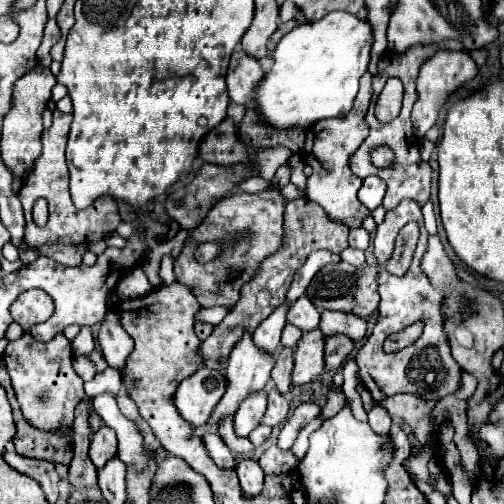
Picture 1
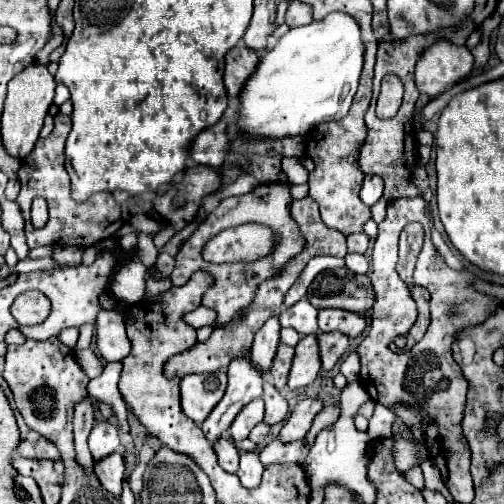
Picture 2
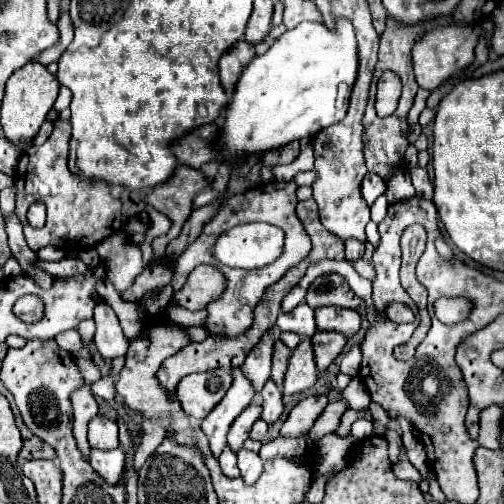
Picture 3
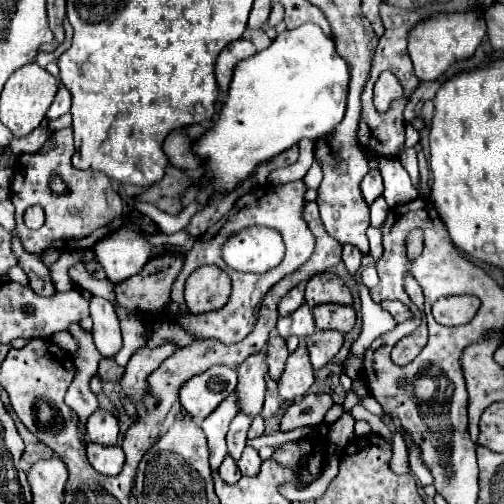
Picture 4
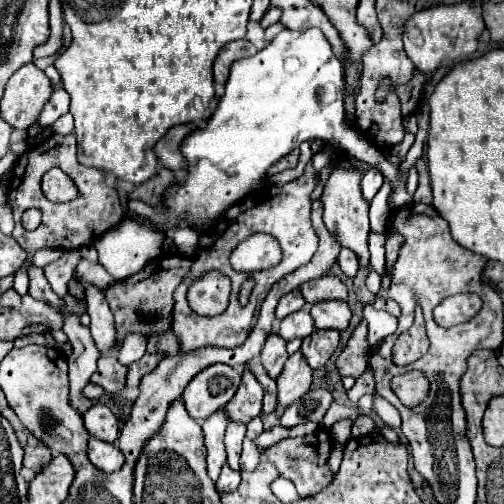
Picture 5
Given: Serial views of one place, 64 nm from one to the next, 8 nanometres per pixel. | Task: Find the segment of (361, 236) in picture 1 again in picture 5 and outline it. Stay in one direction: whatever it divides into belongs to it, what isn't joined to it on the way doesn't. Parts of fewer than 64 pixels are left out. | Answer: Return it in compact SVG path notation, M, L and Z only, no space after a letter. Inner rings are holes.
M342 248L340 256L338 256L338 266L346 276L354 276L358 272L358 258L354 252L350 252L348 248Z

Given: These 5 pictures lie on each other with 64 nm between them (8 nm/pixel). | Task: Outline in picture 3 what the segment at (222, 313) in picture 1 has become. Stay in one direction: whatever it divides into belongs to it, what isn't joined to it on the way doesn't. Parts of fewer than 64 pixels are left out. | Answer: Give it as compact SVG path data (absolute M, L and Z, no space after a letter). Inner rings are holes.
M176 305L167 311L167 316L171 321L185 327L201 326L207 315L206 309L192 312Z

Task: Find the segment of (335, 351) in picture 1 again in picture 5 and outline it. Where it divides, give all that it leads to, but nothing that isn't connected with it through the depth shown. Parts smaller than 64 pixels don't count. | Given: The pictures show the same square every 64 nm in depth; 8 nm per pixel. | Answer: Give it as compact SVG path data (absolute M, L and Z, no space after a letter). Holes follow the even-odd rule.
M314 330L312 336L302 340L300 352L304 354L310 368L322 368L336 350L338 342L340 342L338 330Z

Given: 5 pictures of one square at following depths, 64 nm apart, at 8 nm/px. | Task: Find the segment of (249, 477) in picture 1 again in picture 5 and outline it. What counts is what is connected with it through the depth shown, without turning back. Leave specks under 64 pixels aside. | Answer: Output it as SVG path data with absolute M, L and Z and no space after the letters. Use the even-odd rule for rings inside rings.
M244 438L244 450L240 456L240 466L244 470L254 470L258 466L258 460L260 460L260 448L252 440Z

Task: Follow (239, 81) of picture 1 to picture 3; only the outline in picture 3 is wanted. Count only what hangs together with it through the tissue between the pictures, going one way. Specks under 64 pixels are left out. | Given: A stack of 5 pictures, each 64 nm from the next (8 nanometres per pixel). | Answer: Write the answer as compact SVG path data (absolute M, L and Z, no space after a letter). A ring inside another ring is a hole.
M238 40L228 52L224 52L218 68L220 68L220 82L226 92L234 90L244 64L248 64L254 56L256 56L254 44L248 44L246 40Z

